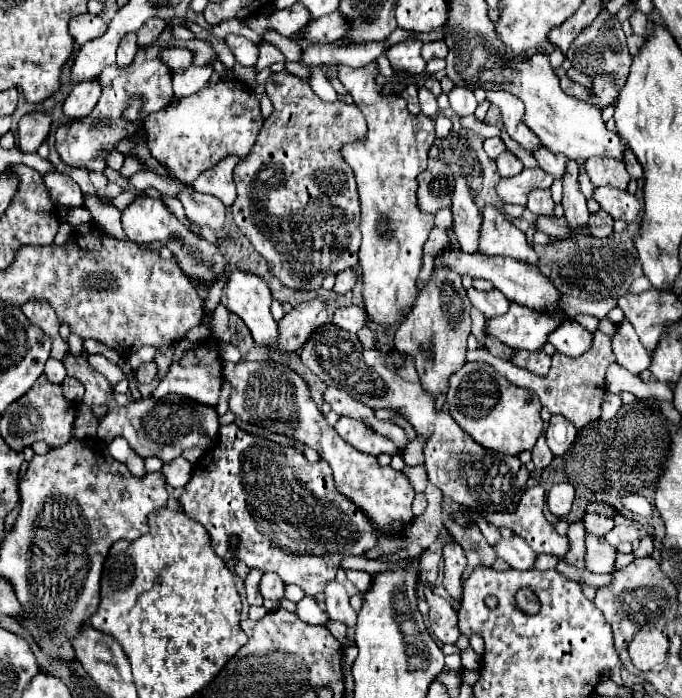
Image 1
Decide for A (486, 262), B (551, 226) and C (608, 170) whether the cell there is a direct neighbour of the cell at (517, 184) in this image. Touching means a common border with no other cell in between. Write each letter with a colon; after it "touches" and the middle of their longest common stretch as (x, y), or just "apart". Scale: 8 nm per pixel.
A: apart
B: apart
C: apart

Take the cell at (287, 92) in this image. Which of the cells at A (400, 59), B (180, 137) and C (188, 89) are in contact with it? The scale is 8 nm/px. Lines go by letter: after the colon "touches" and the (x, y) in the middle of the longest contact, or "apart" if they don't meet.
A: apart
B: touches (256, 139)
C: apart

